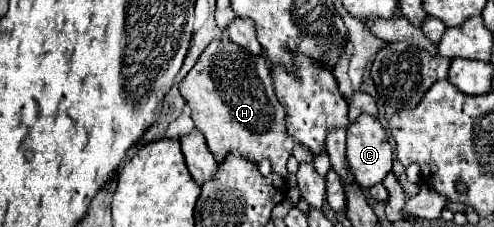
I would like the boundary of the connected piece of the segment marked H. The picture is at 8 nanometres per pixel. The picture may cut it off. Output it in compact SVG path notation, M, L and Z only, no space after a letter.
M227 39L213 41L179 83L179 91L191 107L195 127L205 135L209 151L217 161L237 151L253 163L269 159L273 173L287 175L285 163L295 141L287 135L285 109L275 97L271 69L263 57L253 57Z

